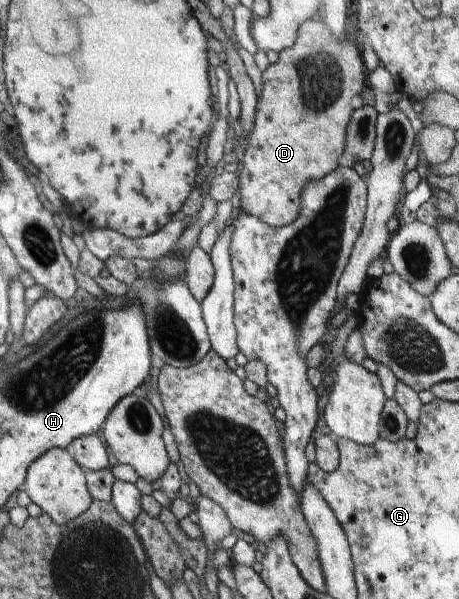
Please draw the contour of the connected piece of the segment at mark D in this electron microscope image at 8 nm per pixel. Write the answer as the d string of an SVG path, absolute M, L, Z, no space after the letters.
M318 18L308 19L306 22L300 24L298 38L294 42L294 46L279 52L278 62L269 65L266 70L262 71L263 89L262 94L257 97L258 112L256 112L256 118L254 119L254 130L244 140L244 160L240 163L240 175L238 176L240 186L235 201L240 204L241 210L244 210L246 214L256 216L258 220L262 220L262 222L274 228L292 224L292 220L296 220L296 216L298 216L298 212L300 211L300 194L302 194L304 184L310 182L310 180L320 180L320 178L324 178L324 176L340 167L338 158L344 153L346 128L348 128L350 116L354 112L354 108L352 108L350 102L354 96L360 96L362 94L363 88L368 84L367 75L368 73L364 63L360 58L358 46L356 46L353 40L348 39L346 36L344 36L344 40L334 40L334 36L330 34L330 30Z

